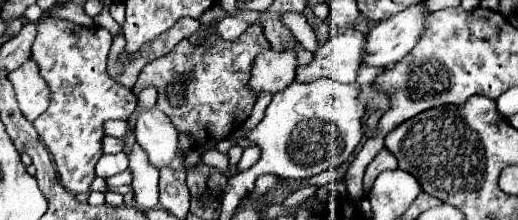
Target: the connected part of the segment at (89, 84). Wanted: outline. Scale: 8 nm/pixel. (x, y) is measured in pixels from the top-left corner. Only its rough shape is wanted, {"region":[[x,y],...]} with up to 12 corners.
{"region":[[40,23],[52,91],[34,127],[62,185],[90,193],[102,123],[134,93],[106,73],[112,33]]}

